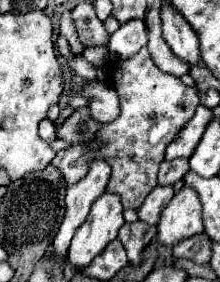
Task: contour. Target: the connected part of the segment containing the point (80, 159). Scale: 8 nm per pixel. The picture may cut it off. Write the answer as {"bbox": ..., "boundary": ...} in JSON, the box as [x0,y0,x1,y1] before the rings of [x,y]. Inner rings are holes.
{"bbox":[53,47,199,209],"boundary":[[[145,47],[129,61],[117,59],[109,63],[109,85],[119,93],[121,115],[119,119],[105,123],[101,127],[101,133],[97,133],[97,139],[103,141],[103,147],[99,151],[87,151],[85,145],[73,145],[69,151],[59,151],[57,157],[53,159],[53,165],[61,169],[65,183],[73,185],[87,173],[89,159],[93,157],[107,159],[113,169],[107,191],[121,195],[121,203],[125,209],[139,209],[143,199],[157,185],[157,171],[159,171],[159,163],[165,159],[165,147],[175,137],[175,131],[179,131],[185,125],[185,121],[193,117],[199,105],[199,93],[193,87],[183,85],[181,79],[169,73],[163,73],[153,63]],[[165,117],[171,119],[173,133],[169,133],[161,143],[151,145],[147,141],[147,133],[153,123]]]}

